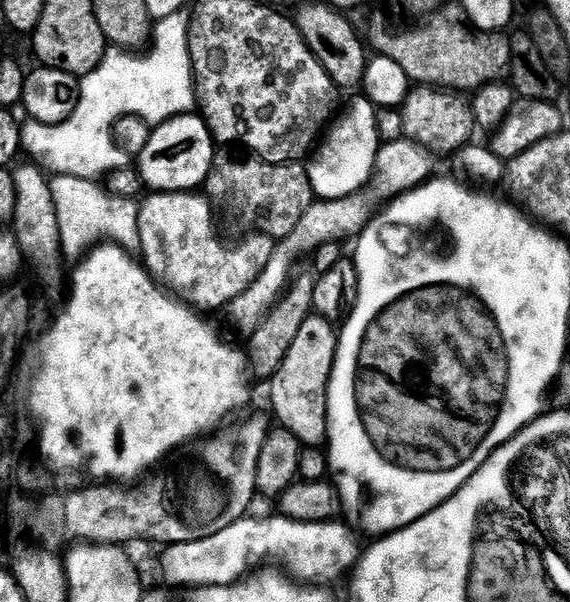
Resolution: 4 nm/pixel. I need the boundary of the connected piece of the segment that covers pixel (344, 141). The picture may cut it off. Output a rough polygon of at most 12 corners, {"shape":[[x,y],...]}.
{"shape":[[357,96],[306,167],[319,199],[373,178],[382,141],[376,108]]}

